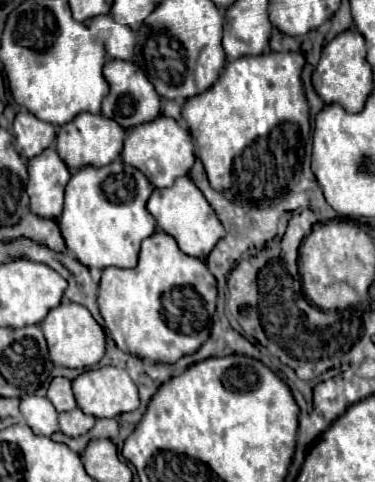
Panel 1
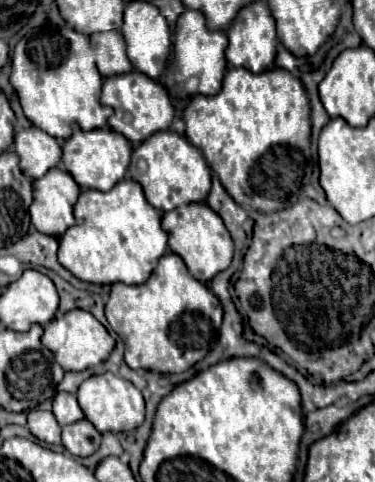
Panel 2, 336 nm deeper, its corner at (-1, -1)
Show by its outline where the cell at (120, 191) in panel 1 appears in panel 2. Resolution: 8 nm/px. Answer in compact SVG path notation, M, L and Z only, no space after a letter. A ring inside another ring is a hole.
M120 180L112 190L100 192L100 190L82 190L78 196L78 202L74 204L74 216L76 224L70 226L58 240L58 262L68 268L76 278L92 284L142 284L152 274L154 266L158 264L158 258L168 250L166 240L168 234L160 228L162 212L158 212L154 206L150 206L144 198L142 186L134 180Z

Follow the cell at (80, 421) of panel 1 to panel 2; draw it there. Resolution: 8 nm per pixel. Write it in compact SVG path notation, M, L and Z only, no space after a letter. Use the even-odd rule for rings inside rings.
M78 420L62 428L62 444L74 456L94 454L100 442L102 442L102 434L88 420Z

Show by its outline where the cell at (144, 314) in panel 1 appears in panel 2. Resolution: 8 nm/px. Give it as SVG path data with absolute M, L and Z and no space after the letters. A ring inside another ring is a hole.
M164 254L158 268L142 286L112 284L106 302L106 318L124 343L124 362L134 370L184 372L202 360L222 324L222 304L218 296L196 278L190 278L186 264L176 254Z

